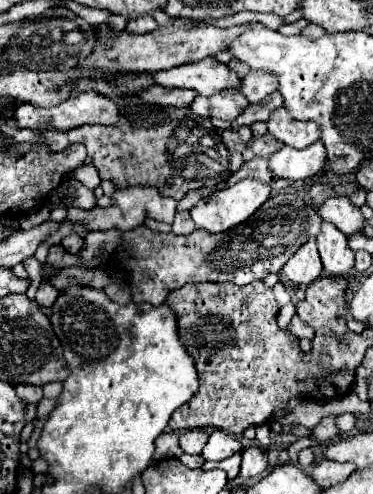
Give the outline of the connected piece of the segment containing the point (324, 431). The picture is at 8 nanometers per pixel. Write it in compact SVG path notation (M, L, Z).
M326 416L318 422L318 426L312 430L312 438L318 446L324 446L326 442L332 442L340 436L340 430L336 428L336 416Z

